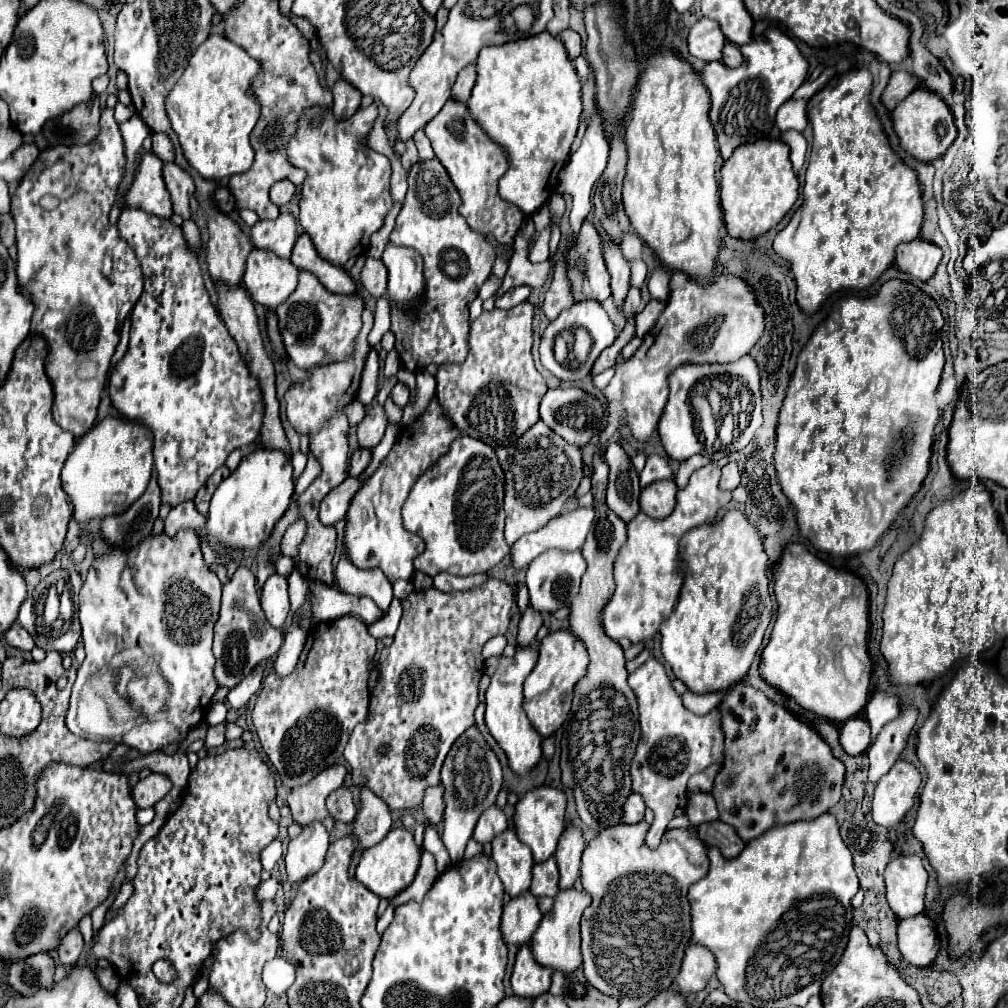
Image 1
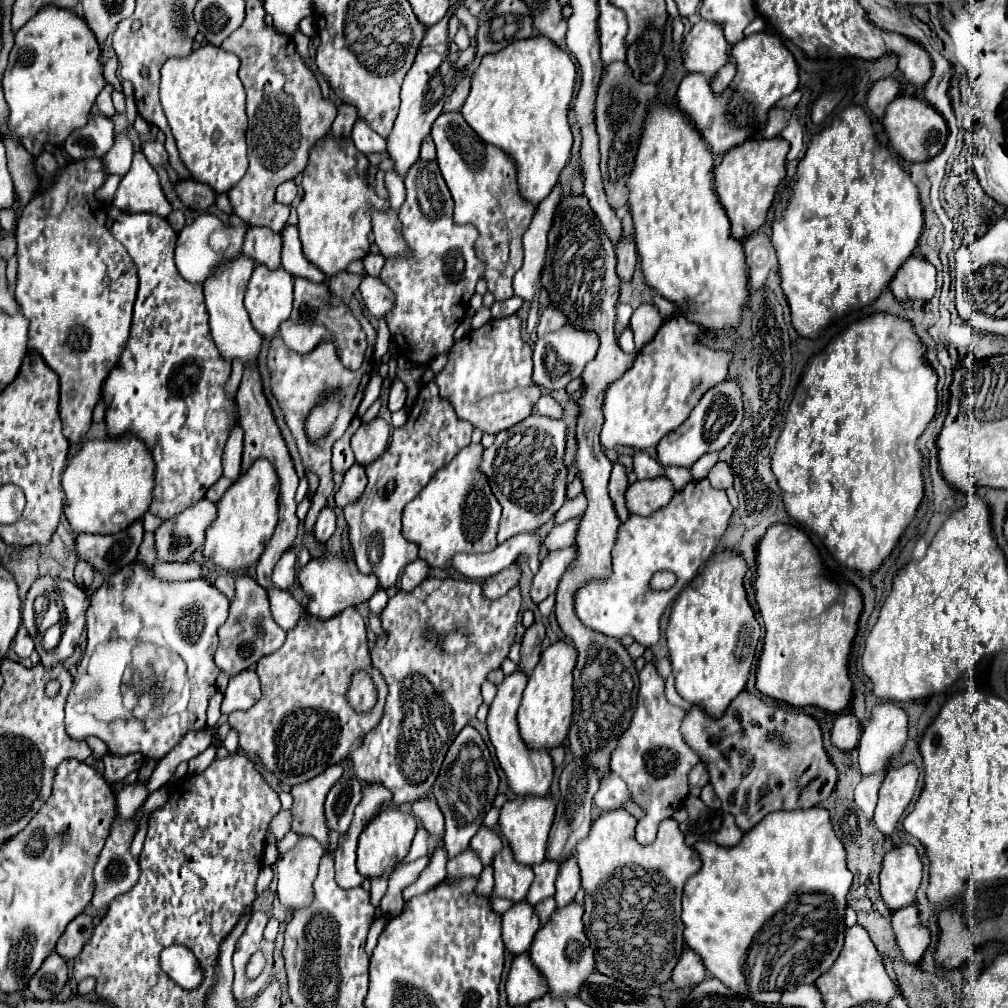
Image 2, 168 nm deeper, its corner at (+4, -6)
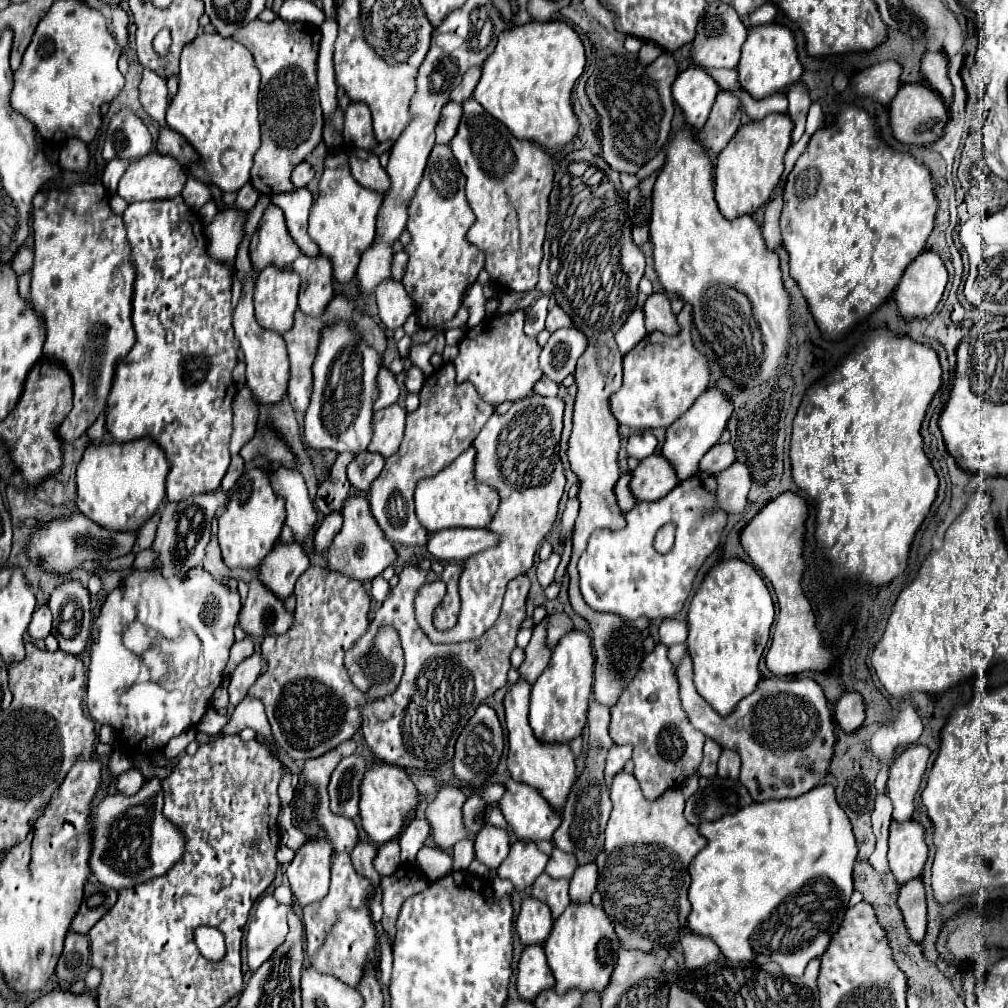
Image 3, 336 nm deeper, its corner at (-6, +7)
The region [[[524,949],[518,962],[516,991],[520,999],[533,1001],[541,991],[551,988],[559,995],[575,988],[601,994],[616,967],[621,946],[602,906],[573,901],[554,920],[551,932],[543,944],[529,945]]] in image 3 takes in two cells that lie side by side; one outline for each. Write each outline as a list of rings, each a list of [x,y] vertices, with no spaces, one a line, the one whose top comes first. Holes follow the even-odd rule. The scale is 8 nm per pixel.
[[[576,901],[569,903],[562,915],[554,920],[543,947],[556,980],[554,991],[559,995],[575,988],[601,994],[610,981],[621,950],[613,925],[602,906]]]
[[[543,944],[526,946],[519,959],[516,991],[520,999],[533,1001],[541,991],[554,988],[556,980],[547,963]]]

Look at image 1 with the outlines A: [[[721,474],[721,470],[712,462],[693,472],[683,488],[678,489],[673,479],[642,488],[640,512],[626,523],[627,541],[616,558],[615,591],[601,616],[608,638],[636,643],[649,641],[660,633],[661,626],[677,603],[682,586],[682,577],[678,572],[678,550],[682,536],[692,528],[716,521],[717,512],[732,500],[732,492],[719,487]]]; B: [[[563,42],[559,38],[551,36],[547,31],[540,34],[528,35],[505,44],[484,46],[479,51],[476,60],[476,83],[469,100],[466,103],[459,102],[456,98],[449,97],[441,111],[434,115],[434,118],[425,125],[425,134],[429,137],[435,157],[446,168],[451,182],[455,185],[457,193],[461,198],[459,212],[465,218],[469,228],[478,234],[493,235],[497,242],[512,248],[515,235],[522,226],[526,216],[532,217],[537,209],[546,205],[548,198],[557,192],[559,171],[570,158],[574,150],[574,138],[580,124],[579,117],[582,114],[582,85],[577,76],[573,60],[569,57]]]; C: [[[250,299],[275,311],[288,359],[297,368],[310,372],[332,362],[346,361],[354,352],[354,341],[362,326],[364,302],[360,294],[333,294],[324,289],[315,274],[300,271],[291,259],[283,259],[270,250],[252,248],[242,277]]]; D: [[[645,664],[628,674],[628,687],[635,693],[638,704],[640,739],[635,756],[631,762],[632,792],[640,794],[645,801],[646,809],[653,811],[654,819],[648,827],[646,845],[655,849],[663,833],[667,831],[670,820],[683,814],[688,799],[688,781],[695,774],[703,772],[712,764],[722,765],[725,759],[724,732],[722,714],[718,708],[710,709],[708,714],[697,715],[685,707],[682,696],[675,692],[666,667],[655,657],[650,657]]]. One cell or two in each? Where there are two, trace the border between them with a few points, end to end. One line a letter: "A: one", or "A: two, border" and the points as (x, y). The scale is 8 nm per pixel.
A: two, border (678, 489), (675, 496), (675, 505), (669, 515), (654, 519), (642, 510), (640, 511)
B: two, border (466, 103), (474, 121), (506, 153), (508, 168), (498, 179), (498, 193), (526, 215)
C: two, border (300, 271), (294, 289), (275, 310)
D: one

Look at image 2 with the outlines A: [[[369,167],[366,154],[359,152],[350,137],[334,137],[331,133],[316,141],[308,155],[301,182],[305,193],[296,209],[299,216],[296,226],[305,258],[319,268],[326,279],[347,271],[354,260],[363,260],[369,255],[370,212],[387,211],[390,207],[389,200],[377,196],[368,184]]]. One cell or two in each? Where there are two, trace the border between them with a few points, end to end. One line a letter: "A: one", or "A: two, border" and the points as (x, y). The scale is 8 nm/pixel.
A: one

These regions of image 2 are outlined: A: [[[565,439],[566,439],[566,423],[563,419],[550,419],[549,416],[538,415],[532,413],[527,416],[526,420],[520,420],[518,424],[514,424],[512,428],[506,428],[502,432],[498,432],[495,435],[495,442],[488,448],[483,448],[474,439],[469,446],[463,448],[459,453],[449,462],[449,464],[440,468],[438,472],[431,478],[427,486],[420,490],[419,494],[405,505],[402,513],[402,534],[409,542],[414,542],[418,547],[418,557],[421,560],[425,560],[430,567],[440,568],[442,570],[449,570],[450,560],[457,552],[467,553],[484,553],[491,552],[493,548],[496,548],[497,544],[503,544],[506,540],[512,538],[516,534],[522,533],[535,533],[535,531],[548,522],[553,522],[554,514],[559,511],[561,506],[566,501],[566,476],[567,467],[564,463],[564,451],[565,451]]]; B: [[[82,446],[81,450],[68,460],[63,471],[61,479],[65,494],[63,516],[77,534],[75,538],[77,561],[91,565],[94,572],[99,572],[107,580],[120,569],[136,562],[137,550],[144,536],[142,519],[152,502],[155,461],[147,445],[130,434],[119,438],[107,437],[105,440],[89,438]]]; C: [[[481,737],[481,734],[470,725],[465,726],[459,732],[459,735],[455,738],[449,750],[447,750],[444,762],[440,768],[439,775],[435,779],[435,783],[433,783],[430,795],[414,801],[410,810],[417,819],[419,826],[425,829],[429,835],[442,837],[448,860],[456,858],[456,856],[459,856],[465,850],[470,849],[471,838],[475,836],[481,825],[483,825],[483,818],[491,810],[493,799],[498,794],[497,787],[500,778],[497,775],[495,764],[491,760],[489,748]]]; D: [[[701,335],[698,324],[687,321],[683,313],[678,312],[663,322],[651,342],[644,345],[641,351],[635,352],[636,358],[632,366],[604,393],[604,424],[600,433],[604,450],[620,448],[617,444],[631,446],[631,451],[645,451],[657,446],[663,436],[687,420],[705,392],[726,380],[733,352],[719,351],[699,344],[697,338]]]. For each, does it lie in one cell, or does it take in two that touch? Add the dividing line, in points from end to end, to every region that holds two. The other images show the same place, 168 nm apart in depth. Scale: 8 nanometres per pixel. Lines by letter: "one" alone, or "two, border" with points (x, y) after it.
A: two, border (483, 448), (478, 468), (486, 477), (494, 498), (501, 506), (494, 537), (498, 543)
B: two, border (141, 519), (137, 519), (125, 529), (114, 534), (88, 534), (86, 532), (77, 534)
C: two, border (429, 795), (434, 799), (443, 815), (445, 827), (442, 836)
D: one

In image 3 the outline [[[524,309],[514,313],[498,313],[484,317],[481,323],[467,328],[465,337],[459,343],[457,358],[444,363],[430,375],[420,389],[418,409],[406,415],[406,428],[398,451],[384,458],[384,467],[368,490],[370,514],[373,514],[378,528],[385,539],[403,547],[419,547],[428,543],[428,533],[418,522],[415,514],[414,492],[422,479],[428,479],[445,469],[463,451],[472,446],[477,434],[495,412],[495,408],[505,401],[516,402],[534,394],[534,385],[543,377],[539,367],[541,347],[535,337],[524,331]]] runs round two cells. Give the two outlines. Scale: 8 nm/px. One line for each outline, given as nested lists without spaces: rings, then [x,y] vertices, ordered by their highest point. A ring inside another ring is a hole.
[[[524,309],[484,317],[481,323],[467,328],[453,360],[456,382],[472,384],[483,401],[496,408],[505,401],[516,402],[534,394],[534,385],[543,377],[539,367],[541,347],[535,337],[524,331]]]
[[[451,362],[444,363],[424,380],[418,409],[406,415],[406,428],[398,451],[384,458],[383,470],[368,490],[370,514],[373,514],[385,539],[403,547],[419,547],[428,543],[427,530],[423,529],[415,514],[417,484],[422,479],[437,475],[471,447],[495,410],[479,397],[472,384],[456,382],[456,370]]]

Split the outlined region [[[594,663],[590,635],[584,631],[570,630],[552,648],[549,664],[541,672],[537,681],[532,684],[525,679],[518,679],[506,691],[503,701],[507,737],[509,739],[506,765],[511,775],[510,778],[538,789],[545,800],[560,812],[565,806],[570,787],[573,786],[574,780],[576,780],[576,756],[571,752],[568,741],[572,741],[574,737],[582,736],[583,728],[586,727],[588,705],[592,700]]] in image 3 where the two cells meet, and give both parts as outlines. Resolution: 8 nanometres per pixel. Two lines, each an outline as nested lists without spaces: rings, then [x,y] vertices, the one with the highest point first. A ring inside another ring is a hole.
[[[570,630],[552,648],[551,659],[532,684],[528,722],[535,737],[546,743],[568,743],[582,736],[594,682],[592,640],[584,631]]]
[[[520,678],[506,691],[504,697],[505,723],[509,739],[506,765],[511,775],[510,778],[538,789],[553,808],[562,812],[570,787],[576,780],[576,756],[571,752],[568,743],[546,743],[535,737],[528,722],[531,688],[532,683]]]

